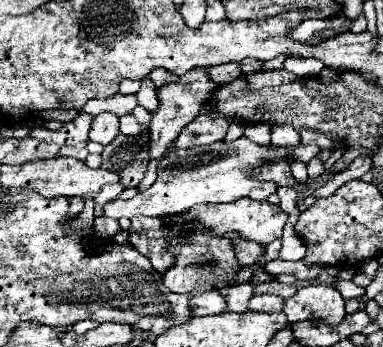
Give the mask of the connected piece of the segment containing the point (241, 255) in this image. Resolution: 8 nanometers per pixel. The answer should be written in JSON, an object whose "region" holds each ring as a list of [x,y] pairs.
{"region":[[[231,235],[231,239],[235,243],[235,255],[237,255],[241,267],[247,267],[247,265],[257,263],[257,257],[263,253],[263,247],[261,245],[251,243],[251,241],[245,241],[245,239],[239,239],[239,235]]]}

